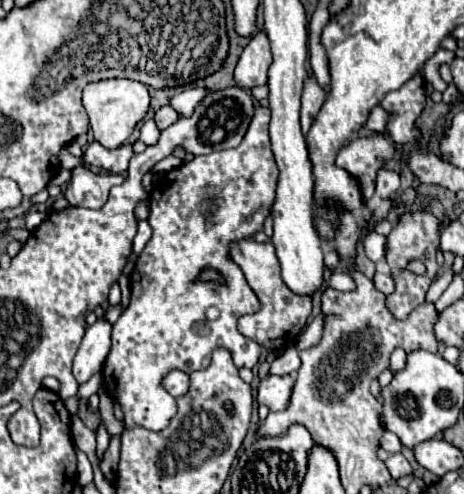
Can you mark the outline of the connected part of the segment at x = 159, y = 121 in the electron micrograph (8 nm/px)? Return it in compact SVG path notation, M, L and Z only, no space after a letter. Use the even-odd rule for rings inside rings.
M163 106L155 112L155 123L160 131L169 127L177 120L177 112L171 106Z

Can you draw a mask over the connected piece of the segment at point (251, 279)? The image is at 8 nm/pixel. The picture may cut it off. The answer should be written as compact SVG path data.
M243 238L229 246L229 256L243 270L249 286L261 300L261 310L257 314L247 314L239 318L239 332L255 340L267 350L285 350L295 346L299 334L303 332L311 316L311 298L293 294L285 286L285 282L281 282L281 272L279 272L281 268L279 268L273 244L271 242L259 244L253 238Z

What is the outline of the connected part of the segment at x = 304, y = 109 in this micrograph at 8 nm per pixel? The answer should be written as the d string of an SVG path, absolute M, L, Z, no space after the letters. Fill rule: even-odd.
M309 76L305 80L305 88L303 88L303 98L301 98L301 128L303 134L309 132L313 118L317 116L317 112L321 110L323 102L325 102L325 90L317 84L315 76Z

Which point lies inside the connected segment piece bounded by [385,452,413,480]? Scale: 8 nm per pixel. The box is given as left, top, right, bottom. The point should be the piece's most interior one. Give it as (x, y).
(398, 466)

